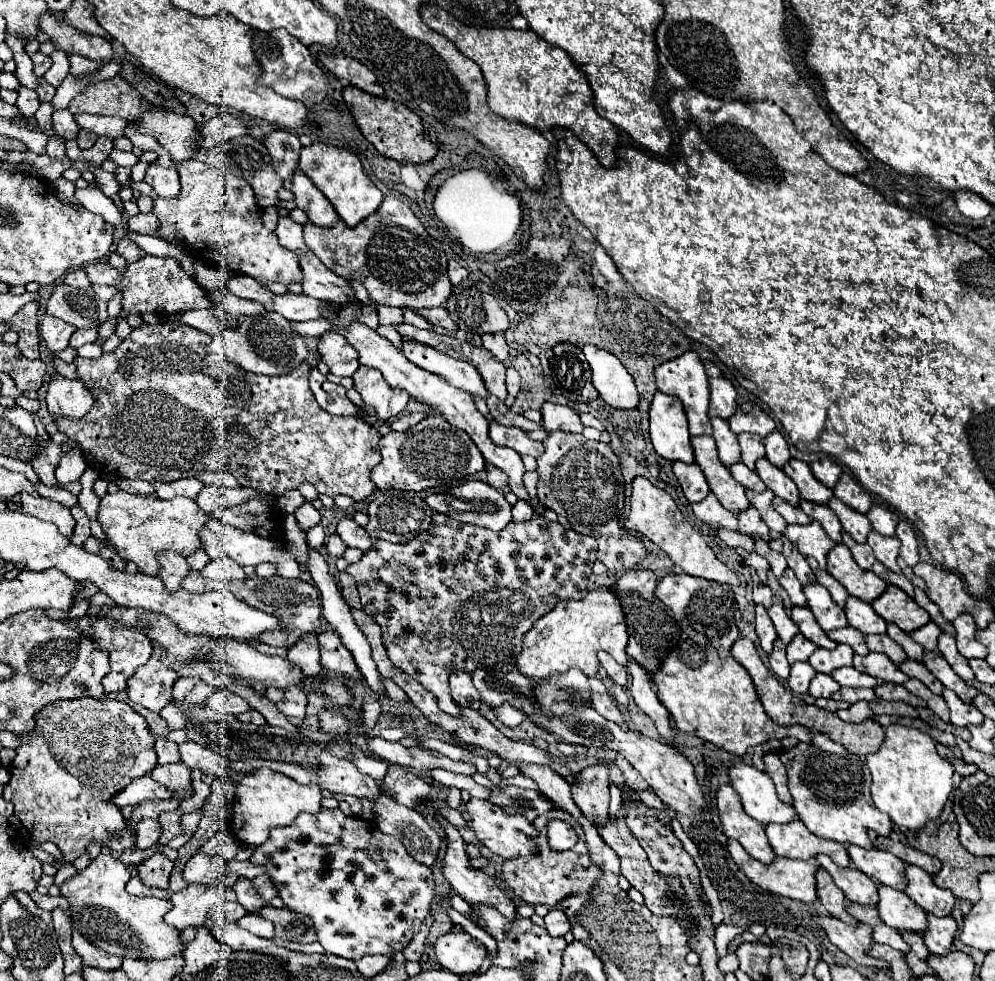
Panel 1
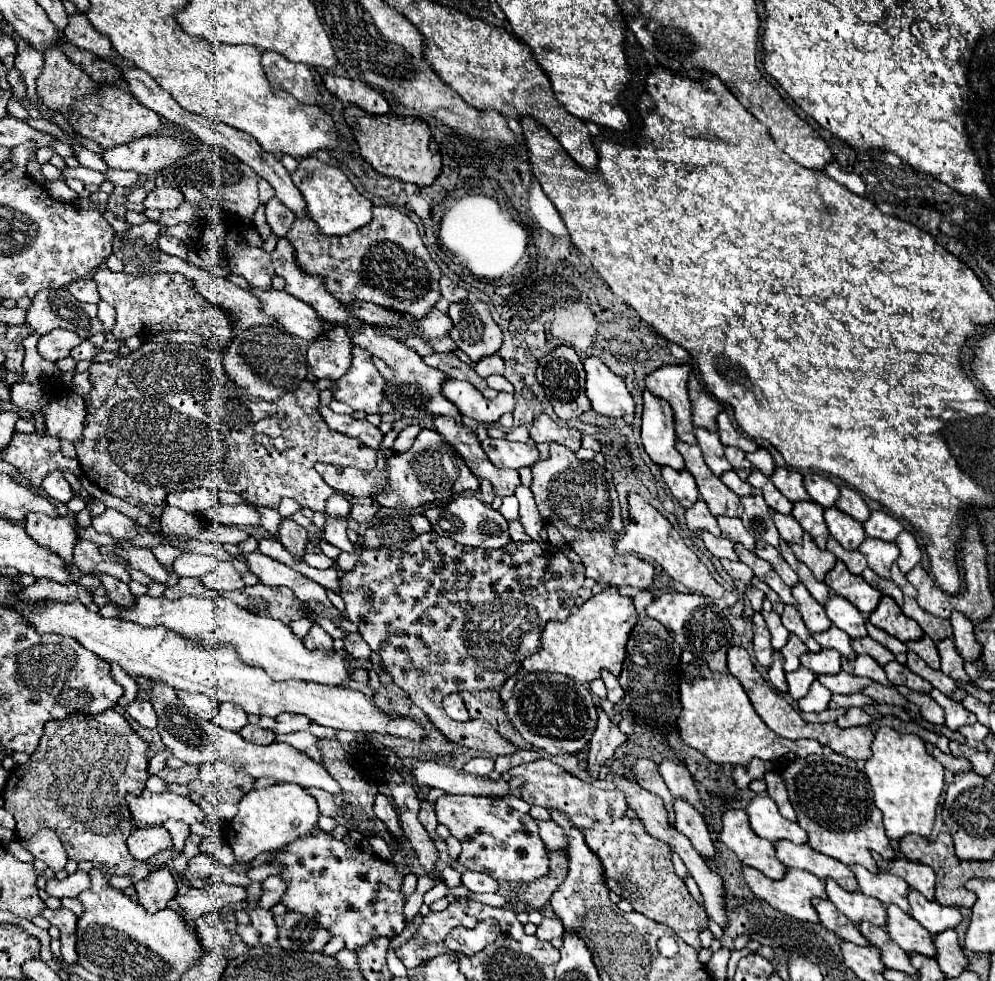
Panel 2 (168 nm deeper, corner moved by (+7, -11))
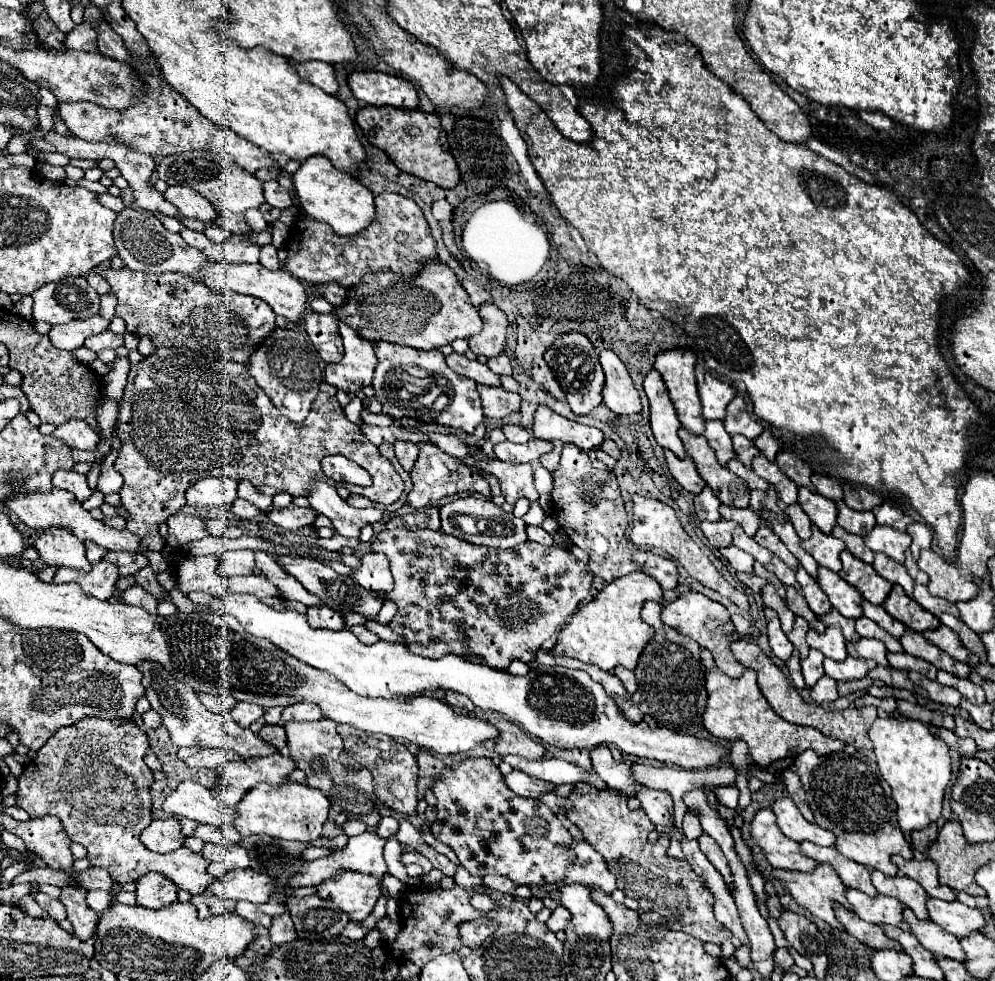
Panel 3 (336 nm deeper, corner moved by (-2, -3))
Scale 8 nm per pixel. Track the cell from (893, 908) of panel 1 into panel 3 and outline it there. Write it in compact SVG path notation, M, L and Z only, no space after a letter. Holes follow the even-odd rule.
M910 908L904 910L904 920L910 924L912 934L918 938L918 942L930 950L938 958L952 958L952 960L966 960L966 954L960 946L960 940L948 932L944 932L938 924L932 920L918 920Z

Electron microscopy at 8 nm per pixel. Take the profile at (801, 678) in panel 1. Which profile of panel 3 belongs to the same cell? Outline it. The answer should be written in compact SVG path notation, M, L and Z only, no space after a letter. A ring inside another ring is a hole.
M810 650L808 658L802 660L802 674L804 674L804 680L806 680L808 688L812 688L824 676L822 660L824 660L822 652L816 652L816 650Z

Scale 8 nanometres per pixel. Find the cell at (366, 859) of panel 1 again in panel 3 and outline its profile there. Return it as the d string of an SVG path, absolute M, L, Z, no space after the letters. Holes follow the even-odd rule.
M340 872L340 876L324 880L316 894L338 904L352 920L362 922L380 898L380 880L360 872Z

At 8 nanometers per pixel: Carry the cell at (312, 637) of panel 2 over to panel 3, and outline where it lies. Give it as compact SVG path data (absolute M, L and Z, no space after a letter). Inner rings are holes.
M326 604L310 606L308 608L308 622L314 628L328 628L328 630L342 630L344 628L342 616L336 610L328 608Z

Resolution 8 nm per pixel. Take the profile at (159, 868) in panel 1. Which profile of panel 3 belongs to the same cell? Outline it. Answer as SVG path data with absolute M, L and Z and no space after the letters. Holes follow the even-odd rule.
M158 872L144 874L136 884L136 904L150 910L168 908L178 900L176 884L170 884L168 878L160 876Z

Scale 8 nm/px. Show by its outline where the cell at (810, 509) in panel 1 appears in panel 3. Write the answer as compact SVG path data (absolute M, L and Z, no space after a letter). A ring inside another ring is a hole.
M802 486L798 490L798 504L802 506L802 510L808 514L808 518L824 532L830 534L832 528L836 526L836 504L824 496L820 496L818 492L808 490L806 486Z

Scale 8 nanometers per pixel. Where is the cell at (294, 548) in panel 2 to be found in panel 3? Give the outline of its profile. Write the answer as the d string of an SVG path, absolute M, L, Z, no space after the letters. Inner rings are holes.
M290 504L286 508L272 508L272 510L266 512L266 516L276 526L282 526L286 530L298 530L302 526L312 526L318 512L312 510L312 508L298 508L294 504Z

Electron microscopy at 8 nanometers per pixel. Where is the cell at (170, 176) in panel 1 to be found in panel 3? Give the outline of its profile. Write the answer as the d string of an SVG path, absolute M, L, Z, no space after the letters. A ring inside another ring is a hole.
M170 186L164 192L164 198L168 198L180 212L182 218L192 218L200 222L214 222L216 210L214 206L200 196L200 192L188 188L188 186Z

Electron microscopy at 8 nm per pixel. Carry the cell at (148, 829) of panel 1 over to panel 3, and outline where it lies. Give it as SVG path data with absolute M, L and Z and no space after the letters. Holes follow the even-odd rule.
M166 818L166 820L152 820L150 826L146 826L140 834L140 840L146 844L146 848L154 852L172 852L184 844L184 834L180 830L178 818Z

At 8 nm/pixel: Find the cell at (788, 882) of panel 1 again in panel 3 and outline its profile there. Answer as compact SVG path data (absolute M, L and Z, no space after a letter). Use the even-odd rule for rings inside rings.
M818 864L814 872L796 872L796 870L774 870L774 878L784 882L794 900L810 910L814 916L822 918L836 930L844 930L844 926L834 916L834 902L850 908L846 900L846 886L836 876L836 870L830 864Z

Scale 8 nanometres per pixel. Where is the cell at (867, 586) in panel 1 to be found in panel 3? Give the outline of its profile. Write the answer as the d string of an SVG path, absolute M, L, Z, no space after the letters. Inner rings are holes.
M844 550L840 558L842 558L840 576L848 584L852 584L868 602L882 604L892 590L892 582L884 580L878 572L874 572L872 564L862 562L854 554L850 554L848 550Z

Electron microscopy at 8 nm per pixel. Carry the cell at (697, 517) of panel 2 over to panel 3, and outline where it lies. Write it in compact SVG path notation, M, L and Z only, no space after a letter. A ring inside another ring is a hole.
M704 488L700 494L694 496L694 508L696 508L696 516L700 520L708 520L708 522L718 522L720 520L720 500L714 496L712 488Z

